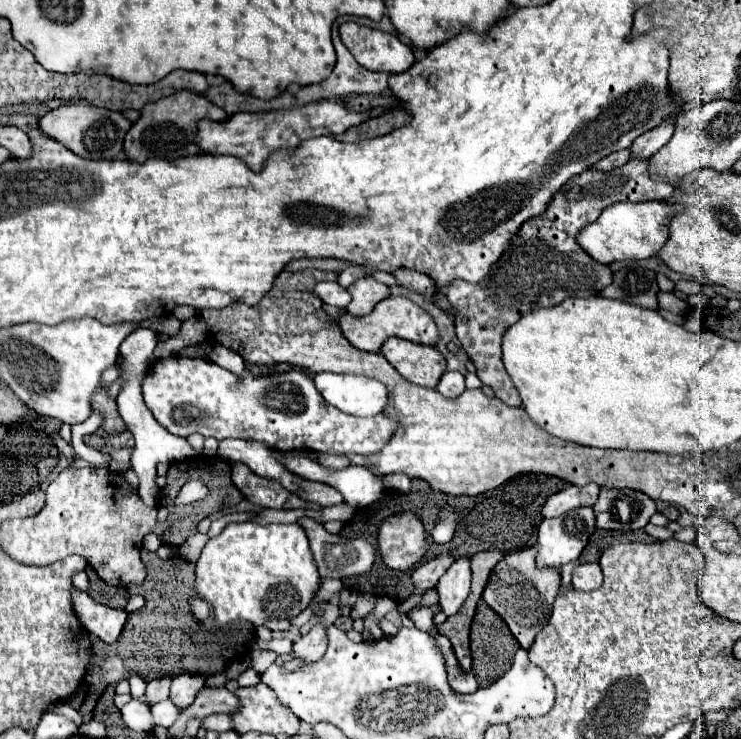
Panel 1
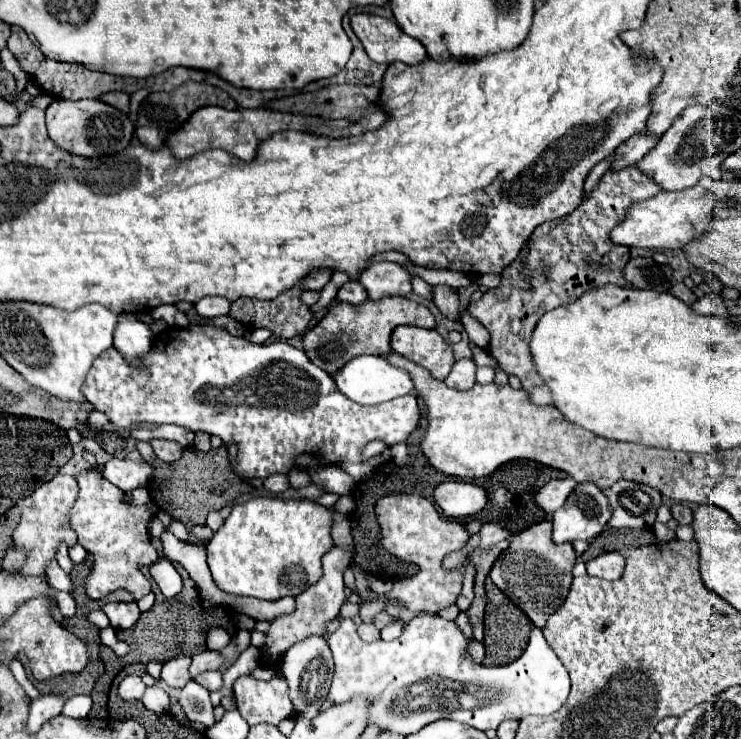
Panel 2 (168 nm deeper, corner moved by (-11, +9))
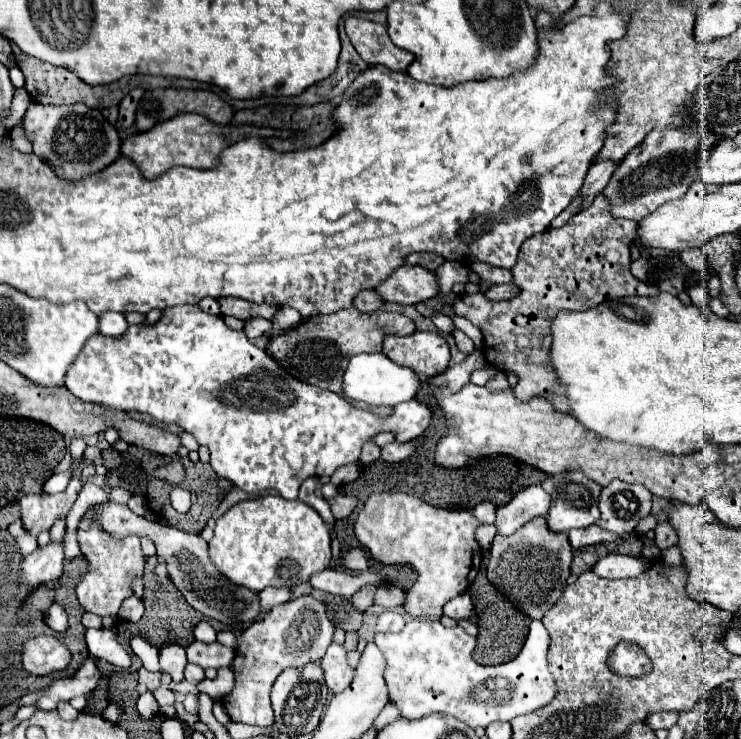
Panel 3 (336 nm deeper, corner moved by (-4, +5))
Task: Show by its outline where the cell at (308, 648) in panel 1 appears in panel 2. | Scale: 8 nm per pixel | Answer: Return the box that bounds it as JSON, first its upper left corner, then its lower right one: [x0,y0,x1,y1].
[281,636,333,718]

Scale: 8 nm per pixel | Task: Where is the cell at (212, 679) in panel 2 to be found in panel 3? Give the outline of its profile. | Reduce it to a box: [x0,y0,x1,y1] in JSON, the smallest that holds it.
[184,664,204,684]

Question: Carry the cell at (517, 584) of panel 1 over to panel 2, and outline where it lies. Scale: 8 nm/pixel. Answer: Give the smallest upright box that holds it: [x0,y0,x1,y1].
[491,520,575,628]

